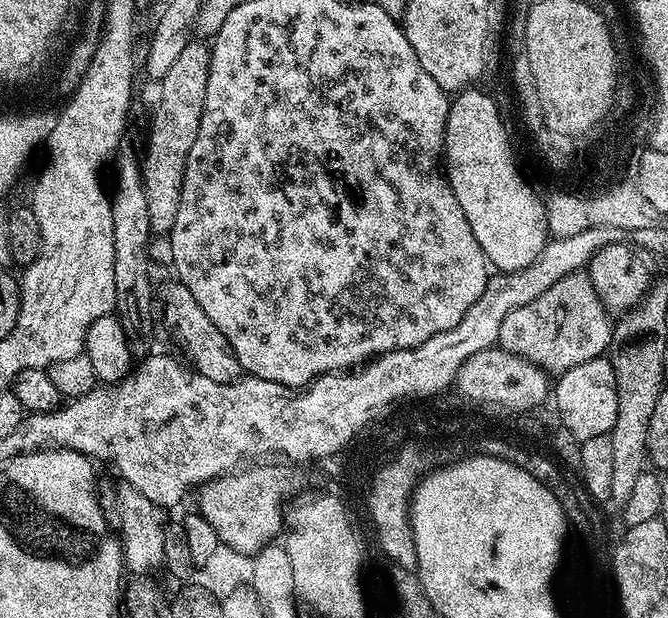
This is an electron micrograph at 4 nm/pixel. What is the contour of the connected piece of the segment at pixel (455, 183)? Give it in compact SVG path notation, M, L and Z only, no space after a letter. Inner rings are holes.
M474 87L466 88L451 97L444 131L443 167L448 167L446 179L452 188L454 198L458 198L458 206L462 206L462 214L466 214L466 222L470 222L470 230L474 230L474 238L478 238L478 246L482 246L484 257L496 272L517 272L538 254L542 254L550 236L544 230L544 216L541 215L540 204L533 199L532 192L517 180L513 172L512 160L509 160L508 144L505 143L506 131L500 127L497 119L501 105L486 93L478 93Z

